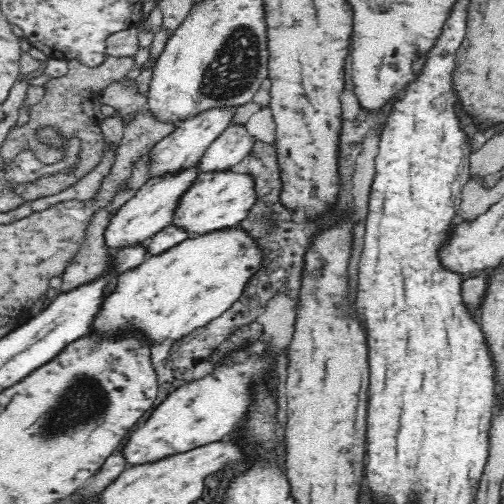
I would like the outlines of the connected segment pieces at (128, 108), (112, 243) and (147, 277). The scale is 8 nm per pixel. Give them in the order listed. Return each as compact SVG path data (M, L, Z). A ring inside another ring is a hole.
M123 80L112 82L99 95L101 104L113 106L115 110L121 112L121 119L132 111L139 111L146 108L146 97L135 95L135 82L130 87L122 87Z
M194 166L188 171L176 172L170 174L168 178L152 178L142 185L139 191L119 208L109 218L103 237L106 248L109 251L122 250L122 248L130 248L130 246L145 245L146 242L158 234L160 230L164 230L172 220L179 196L190 186L191 182L200 172L198 166Z
M228 228L229 231L225 233L220 233L221 230L214 230L210 234L202 234L202 236L191 236L180 242L178 246L166 250L158 256L150 256L144 262L141 262L140 265L134 267L133 269L125 270L124 273L120 273L117 277L118 282L116 288L112 291L106 298L103 298L102 304L98 312L94 315L93 321L89 326L89 334L97 334L97 336L106 336L106 338L124 338L124 336L138 336L140 340L146 340L150 342L149 346L156 346L156 344L164 344L166 340L168 342L178 342L178 340L192 334L194 330L202 326L206 326L206 323L213 321L214 318L218 318L225 310L228 310L230 306L233 305L234 300L240 297L242 290L245 288L246 282L249 281L249 278L259 269L259 262L261 261L261 254L258 250L258 247L255 245L255 242L252 242L252 239L244 230L239 228Z

